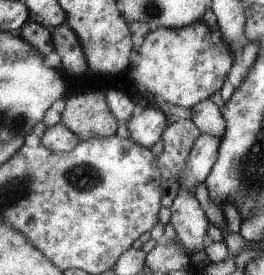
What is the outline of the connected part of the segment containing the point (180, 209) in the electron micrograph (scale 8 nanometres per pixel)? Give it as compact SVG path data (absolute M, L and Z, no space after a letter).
M181 190L173 200L170 210L171 225L175 228L177 239L183 247L189 249L192 255L203 250L211 241L207 236L210 221L195 194Z

